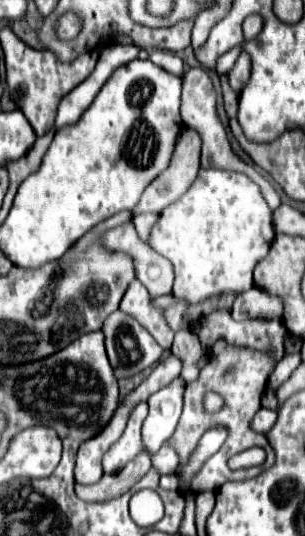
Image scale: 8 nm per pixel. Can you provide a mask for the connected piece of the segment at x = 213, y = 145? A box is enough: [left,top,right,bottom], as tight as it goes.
[149,50,281,210]

